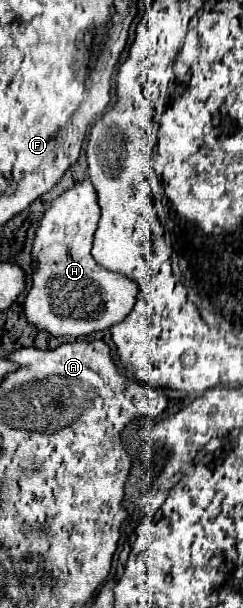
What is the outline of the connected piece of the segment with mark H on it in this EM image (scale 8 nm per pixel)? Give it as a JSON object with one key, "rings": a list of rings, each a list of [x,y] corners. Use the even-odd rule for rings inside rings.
{"rings":[[[89,180],[69,188],[45,212],[33,244],[33,288],[25,296],[27,320],[53,336],[85,336],[111,328],[131,312],[137,286],[129,278],[105,270],[91,256],[93,234],[99,222],[97,194]]]}

